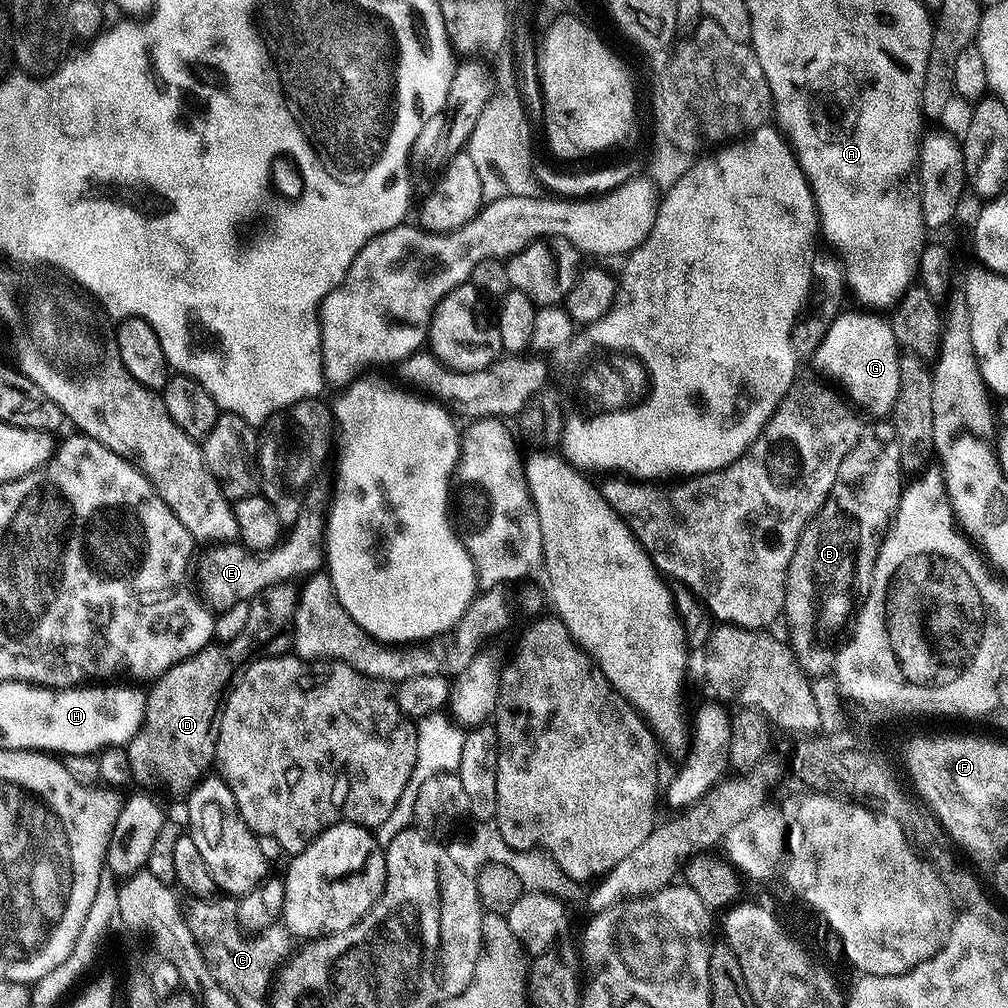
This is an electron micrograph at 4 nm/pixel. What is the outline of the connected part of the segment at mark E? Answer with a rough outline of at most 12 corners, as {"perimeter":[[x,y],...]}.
{"perimeter":[[330,492],[304,495],[269,552],[220,542],[198,560],[217,613],[321,571]]}

